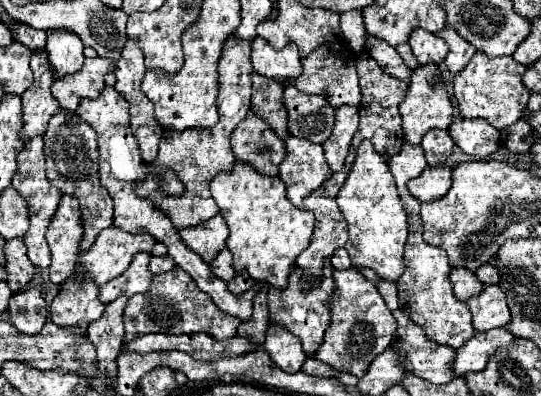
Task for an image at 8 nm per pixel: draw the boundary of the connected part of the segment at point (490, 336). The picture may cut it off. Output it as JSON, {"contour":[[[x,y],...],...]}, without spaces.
{"contour":[[[506,327],[476,331],[474,339],[466,341],[460,349],[456,349],[454,375],[462,377],[470,371],[482,371],[498,347],[508,347],[514,341],[516,337]]]}

